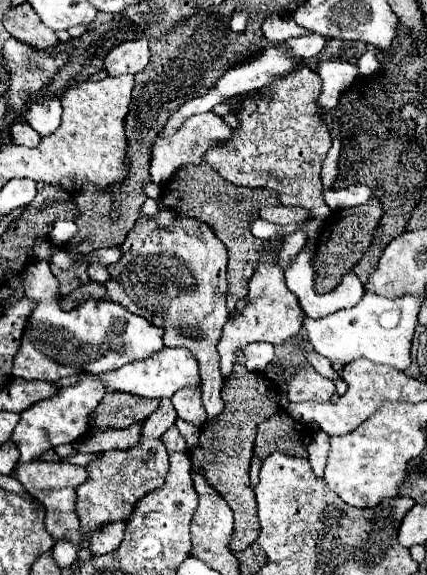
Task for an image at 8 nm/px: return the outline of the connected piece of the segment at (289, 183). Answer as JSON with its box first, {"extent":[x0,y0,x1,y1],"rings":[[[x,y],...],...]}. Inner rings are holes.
{"extent":[203,67,331,221],"rings":[[[297,67],[293,75],[277,79],[267,91],[253,91],[239,97],[229,97],[223,103],[237,99],[233,115],[239,119],[239,127],[233,129],[233,139],[213,151],[205,153],[203,163],[209,163],[223,179],[243,187],[267,187],[279,193],[283,205],[303,207],[311,219],[325,221],[331,215],[331,207],[323,201],[321,165],[331,149],[331,137],[317,103],[323,83],[315,71]]]}

